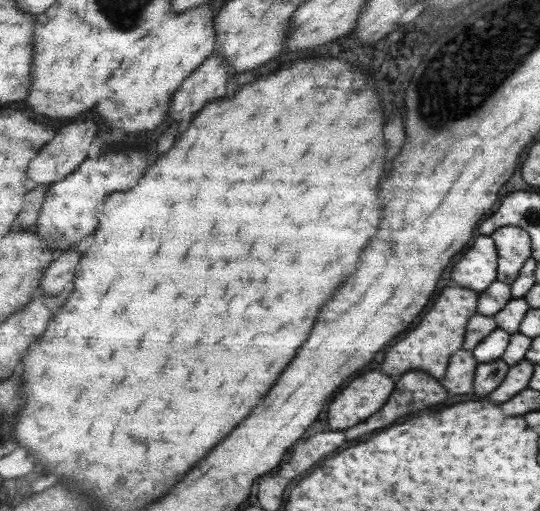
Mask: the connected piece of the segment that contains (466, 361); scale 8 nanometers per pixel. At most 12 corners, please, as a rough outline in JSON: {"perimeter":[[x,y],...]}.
{"perimeter":[[472,352],[450,359],[442,379],[454,395],[470,393],[477,365]]}

